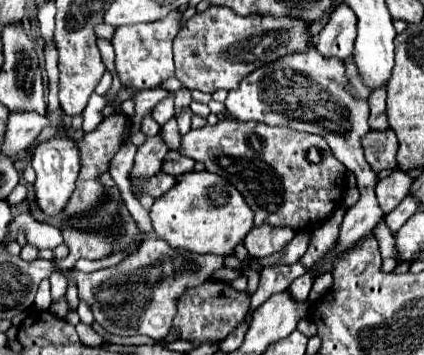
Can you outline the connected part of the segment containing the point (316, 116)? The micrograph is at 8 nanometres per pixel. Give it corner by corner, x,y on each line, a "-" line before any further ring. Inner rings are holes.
309,45
305,51
289,53
273,63
267,63
255,69
241,81
237,89
229,91
225,101
227,113
235,117
237,121
255,121
255,123
291,127
297,131
321,135
331,147
333,155
341,159
349,171
357,175
357,187
361,189
361,199
349,209
349,213
345,213
343,223
339,227
337,247
331,249
321,261
317,261
305,275
297,277
293,285
289,287
297,301
309,297
315,271
319,267
323,267
337,253
353,247
383,217
383,211
377,205
377,199
373,193
377,175
369,169
369,163
363,157
363,145
361,145
361,139
369,133
369,125
367,125
369,105
365,99
355,97
349,91
349,85
351,83
345,73
345,61
339,57
323,57
315,45

